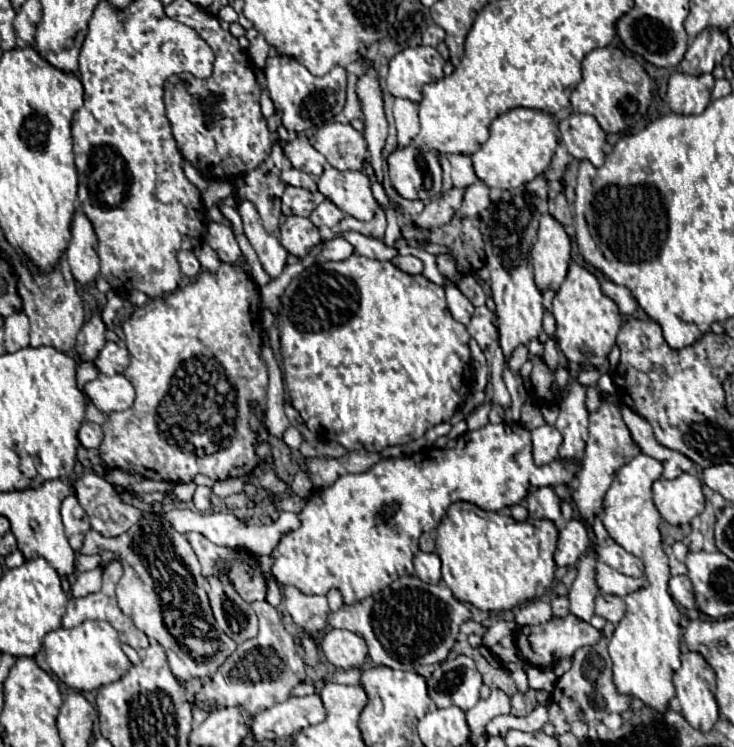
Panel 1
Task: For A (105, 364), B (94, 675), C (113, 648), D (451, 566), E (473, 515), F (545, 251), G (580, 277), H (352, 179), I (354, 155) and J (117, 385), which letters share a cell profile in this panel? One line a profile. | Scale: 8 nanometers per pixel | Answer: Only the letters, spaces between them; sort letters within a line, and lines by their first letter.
A
B C
D E
F
G
H
I
J

